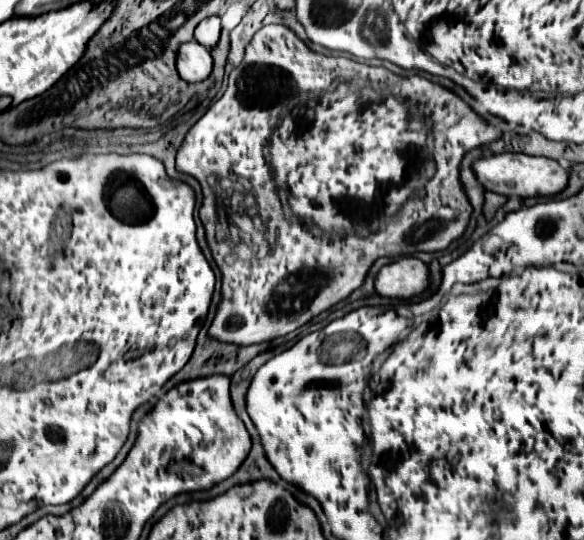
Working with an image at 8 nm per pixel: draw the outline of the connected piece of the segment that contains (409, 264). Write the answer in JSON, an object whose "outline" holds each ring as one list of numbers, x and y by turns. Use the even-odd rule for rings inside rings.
{"outline":[[401,258,385,266,375,278,375,290,389,298,411,298,429,286,429,266,419,258]]}

